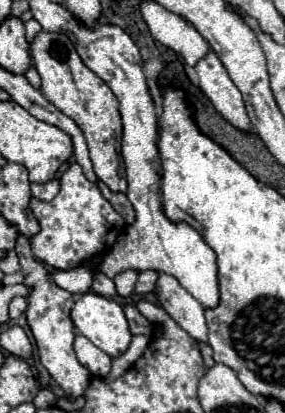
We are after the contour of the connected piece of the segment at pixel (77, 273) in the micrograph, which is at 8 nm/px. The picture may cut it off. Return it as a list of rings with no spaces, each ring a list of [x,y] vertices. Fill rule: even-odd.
[[[79,266],[79,268],[73,268],[73,270],[57,270],[53,274],[53,280],[59,288],[71,292],[71,294],[81,294],[81,292],[87,292],[91,288],[91,272],[87,266]]]

